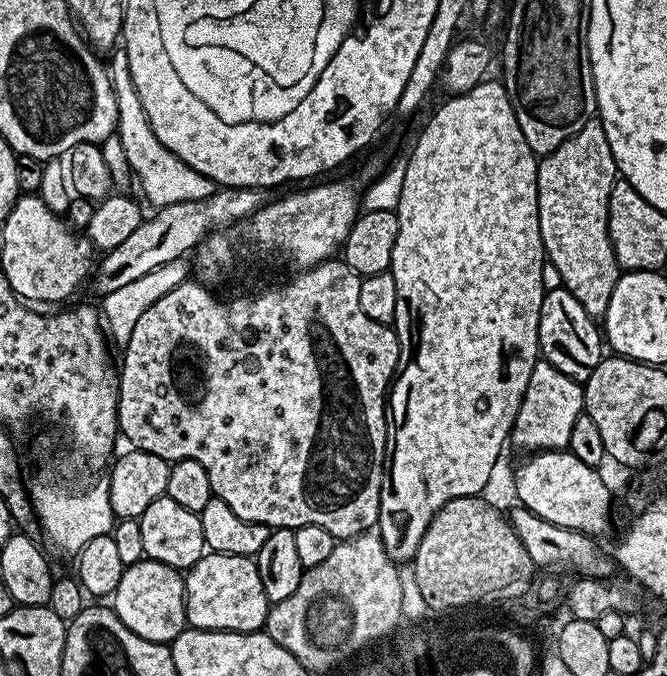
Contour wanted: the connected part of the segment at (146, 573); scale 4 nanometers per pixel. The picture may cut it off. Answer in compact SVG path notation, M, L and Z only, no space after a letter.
M145 558L139 560L137 564L130 564L125 567L122 582L118 582L110 604L116 617L130 630L134 630L134 634L138 634L150 642L171 645L172 640L178 638L178 634L182 634L188 624L188 611L184 605L184 582L185 577L177 569L166 566L157 560Z

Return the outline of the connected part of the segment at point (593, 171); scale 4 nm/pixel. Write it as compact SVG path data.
M599 119L588 121L578 134L566 138L558 150L536 165L538 226L547 263L560 275L559 283L594 318L602 318L610 306L610 294L622 269L608 233L610 190L618 179L614 154L606 142L606 130Z

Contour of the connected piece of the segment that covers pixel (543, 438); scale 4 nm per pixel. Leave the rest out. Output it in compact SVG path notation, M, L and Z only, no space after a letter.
M541 358L536 361L510 433L511 447L521 448L524 454L555 452L567 449L574 422L584 412L584 389L581 381L572 380L562 370Z

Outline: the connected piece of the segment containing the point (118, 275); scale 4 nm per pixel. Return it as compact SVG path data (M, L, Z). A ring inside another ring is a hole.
M221 187L215 194L198 202L176 202L174 206L155 209L152 217L141 219L138 230L126 238L126 242L99 257L94 268L96 288L101 297L108 296L114 290L122 290L129 282L158 270L175 265L191 248L205 243L208 237L217 230L227 229L227 224L247 221L266 202L266 196L258 188Z

